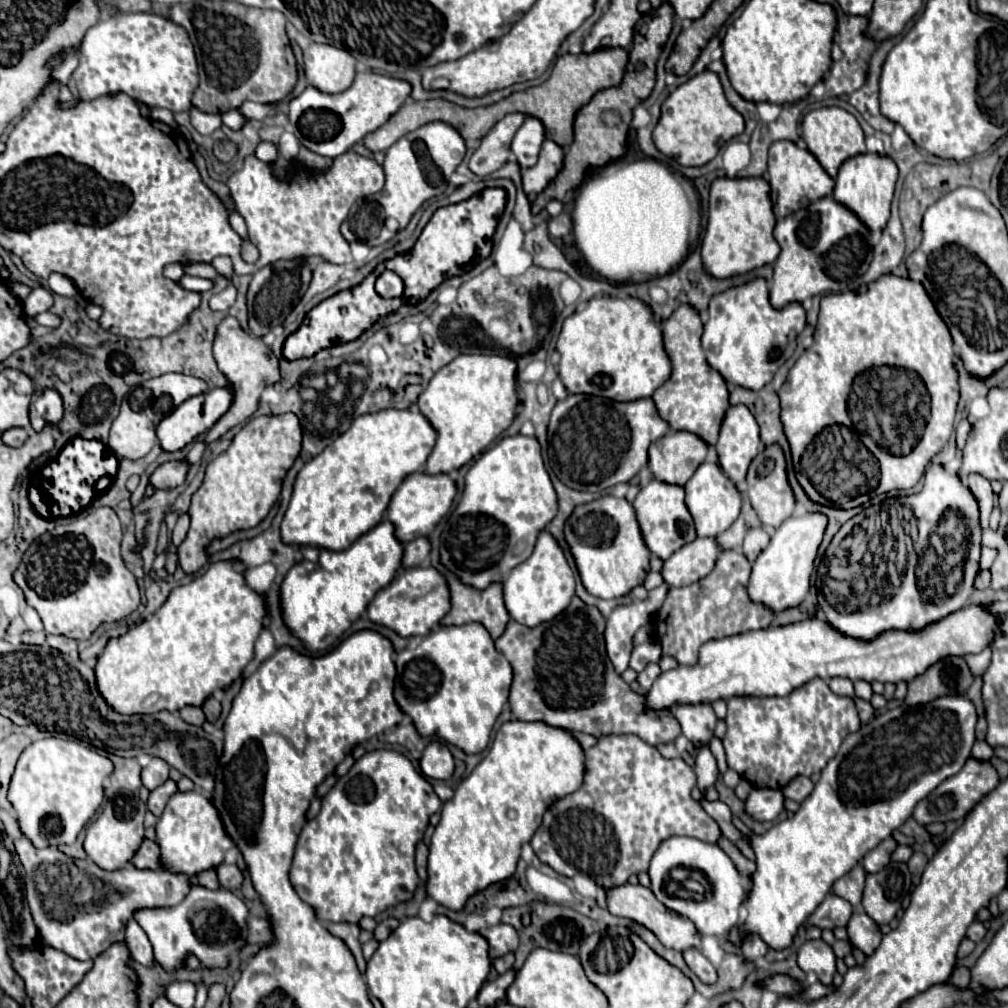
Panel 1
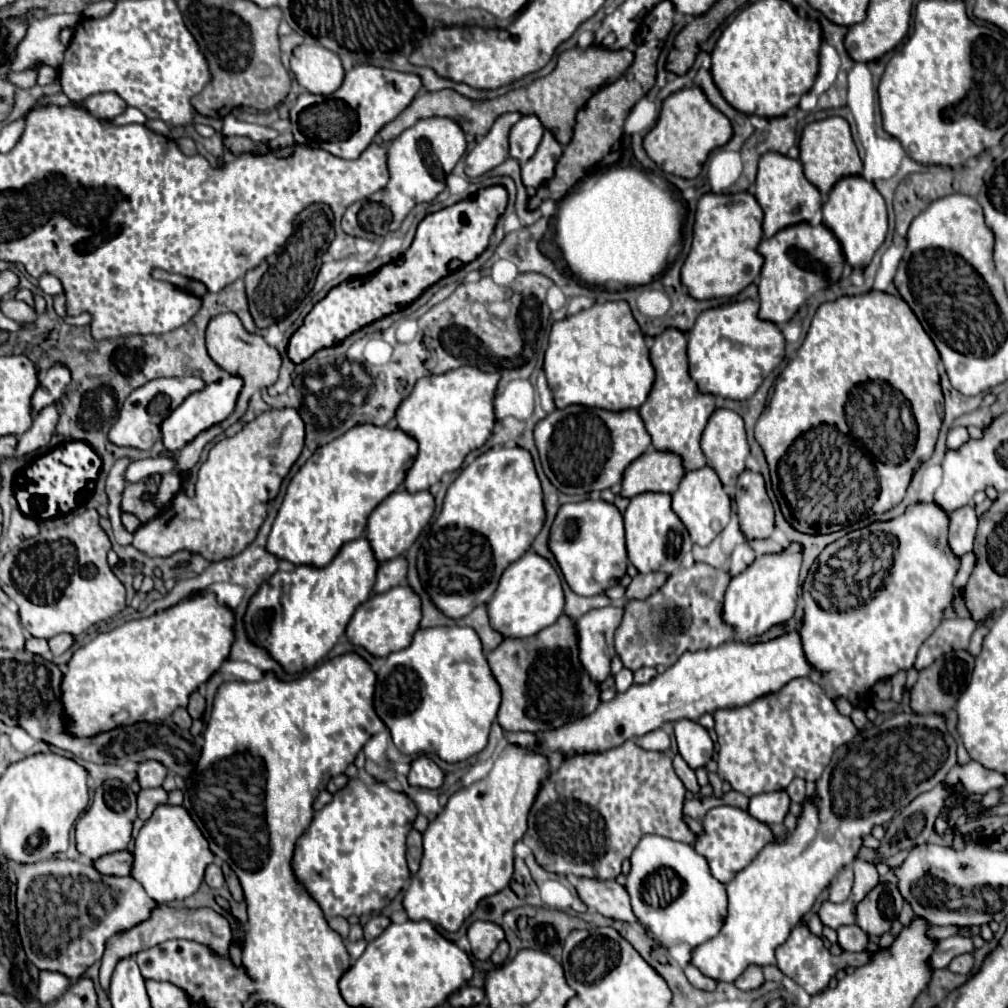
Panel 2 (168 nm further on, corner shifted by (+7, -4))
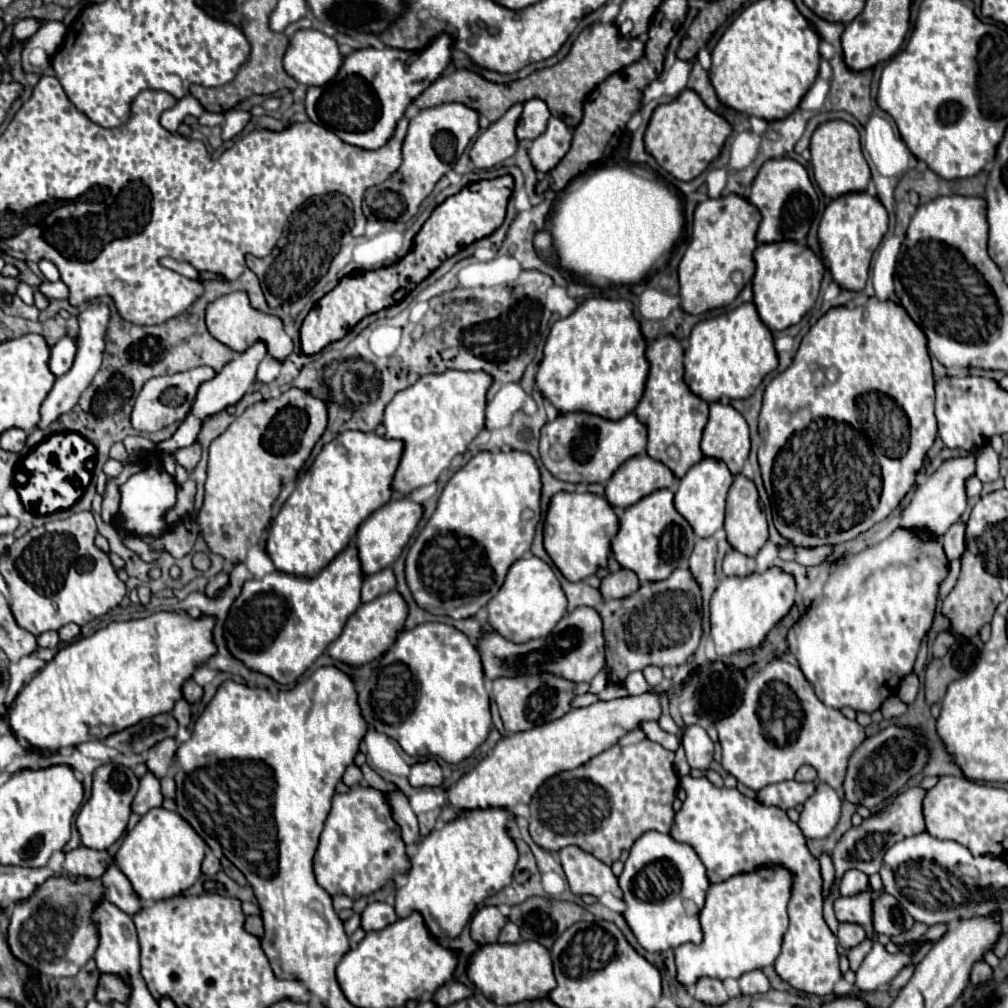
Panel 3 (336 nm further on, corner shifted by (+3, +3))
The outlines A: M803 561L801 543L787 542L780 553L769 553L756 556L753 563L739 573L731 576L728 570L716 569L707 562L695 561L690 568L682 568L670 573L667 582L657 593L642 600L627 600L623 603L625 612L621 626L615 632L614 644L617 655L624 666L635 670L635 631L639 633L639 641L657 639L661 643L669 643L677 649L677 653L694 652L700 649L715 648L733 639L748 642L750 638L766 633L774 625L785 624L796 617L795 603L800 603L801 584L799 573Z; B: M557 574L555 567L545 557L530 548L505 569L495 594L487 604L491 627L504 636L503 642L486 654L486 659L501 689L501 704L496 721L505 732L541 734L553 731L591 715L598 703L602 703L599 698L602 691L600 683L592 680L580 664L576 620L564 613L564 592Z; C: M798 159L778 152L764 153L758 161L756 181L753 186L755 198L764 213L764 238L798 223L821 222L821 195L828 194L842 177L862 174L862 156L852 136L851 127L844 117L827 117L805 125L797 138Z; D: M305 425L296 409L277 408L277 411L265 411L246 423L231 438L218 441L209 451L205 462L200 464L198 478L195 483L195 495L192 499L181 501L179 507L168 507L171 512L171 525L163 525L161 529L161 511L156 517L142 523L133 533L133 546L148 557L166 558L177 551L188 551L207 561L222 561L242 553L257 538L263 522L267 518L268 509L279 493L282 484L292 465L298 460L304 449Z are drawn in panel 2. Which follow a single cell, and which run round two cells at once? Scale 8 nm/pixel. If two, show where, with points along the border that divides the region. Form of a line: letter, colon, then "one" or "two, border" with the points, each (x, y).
A: two, border (732, 576), (723, 594), (722, 618), (735, 630), (736, 637)
B: two, border (563, 613), (552, 624), (535, 634), (522, 637), (504, 637)
C: two, border (798, 158), (804, 176), (821, 194)
D: one

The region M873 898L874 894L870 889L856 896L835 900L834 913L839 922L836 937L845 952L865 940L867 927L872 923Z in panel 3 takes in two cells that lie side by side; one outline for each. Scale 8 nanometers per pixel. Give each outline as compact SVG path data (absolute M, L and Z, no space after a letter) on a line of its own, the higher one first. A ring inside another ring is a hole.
M872 890L856 896L840 897L835 900L834 913L839 923L849 922L867 928L872 923Z
M849 922L839 923L836 933L838 944L845 952L850 950L850 948L855 948L865 940L867 931L867 928L861 927L860 924L852 924Z

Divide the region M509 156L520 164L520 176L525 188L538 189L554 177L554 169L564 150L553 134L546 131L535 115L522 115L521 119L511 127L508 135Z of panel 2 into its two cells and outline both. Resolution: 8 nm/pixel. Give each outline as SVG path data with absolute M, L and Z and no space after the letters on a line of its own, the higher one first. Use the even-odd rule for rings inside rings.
M522 115L521 119L511 127L508 135L509 156L519 164L525 164L541 142L545 128L535 115Z
M545 131L537 151L525 164L520 164L520 176L525 188L538 189L554 177L554 169L563 153L564 146L555 140L553 134Z

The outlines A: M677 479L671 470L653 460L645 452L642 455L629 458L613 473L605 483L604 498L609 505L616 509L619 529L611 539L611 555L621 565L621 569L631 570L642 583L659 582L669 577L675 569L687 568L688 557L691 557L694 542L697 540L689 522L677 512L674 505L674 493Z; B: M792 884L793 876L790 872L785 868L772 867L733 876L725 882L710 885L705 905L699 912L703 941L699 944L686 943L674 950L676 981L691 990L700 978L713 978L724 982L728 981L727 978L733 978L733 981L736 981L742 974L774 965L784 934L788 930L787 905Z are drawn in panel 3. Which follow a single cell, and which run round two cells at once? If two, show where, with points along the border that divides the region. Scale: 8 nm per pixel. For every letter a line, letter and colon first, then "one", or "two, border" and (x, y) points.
A: two, border (674, 488), (662, 487), (641, 497), (627, 507), (616, 509)
B: one

